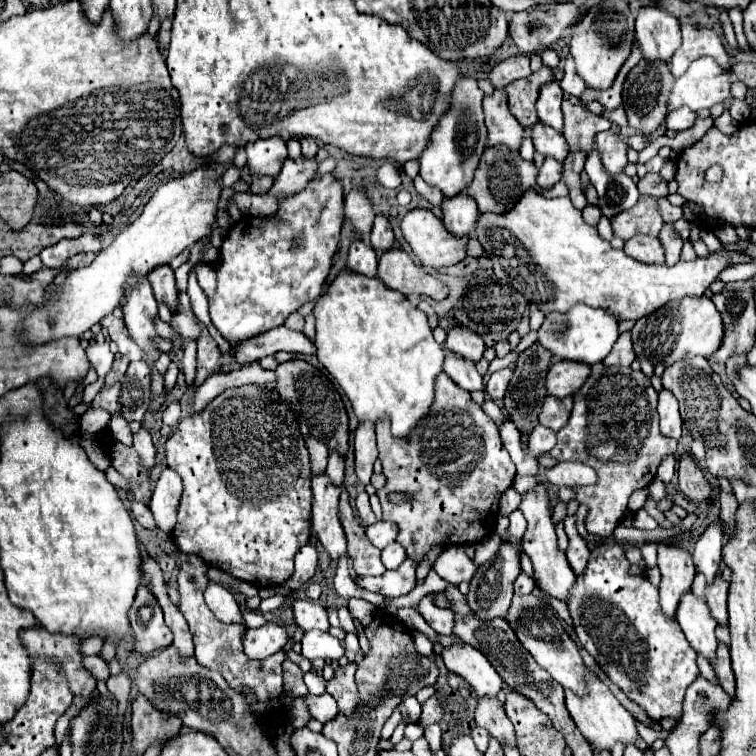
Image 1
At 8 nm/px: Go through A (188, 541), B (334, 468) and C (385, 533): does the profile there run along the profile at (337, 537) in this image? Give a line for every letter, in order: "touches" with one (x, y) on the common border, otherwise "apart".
A: touches (311, 506)
B: touches (331, 481)
C: apart

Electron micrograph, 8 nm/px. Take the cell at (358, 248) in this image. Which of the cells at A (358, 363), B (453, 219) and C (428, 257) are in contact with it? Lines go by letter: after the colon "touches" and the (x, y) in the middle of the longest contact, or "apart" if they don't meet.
A: touches (361, 274)
B: apart
C: apart

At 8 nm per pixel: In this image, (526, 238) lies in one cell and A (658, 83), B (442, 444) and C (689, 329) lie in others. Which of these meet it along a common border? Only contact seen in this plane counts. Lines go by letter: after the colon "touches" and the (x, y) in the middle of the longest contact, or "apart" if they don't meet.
A: apart
B: apart
C: touches (670, 302)

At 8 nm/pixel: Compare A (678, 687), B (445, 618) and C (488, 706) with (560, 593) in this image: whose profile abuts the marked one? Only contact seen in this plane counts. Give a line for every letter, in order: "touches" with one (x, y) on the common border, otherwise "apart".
A: touches (571, 590)
B: apart
C: apart

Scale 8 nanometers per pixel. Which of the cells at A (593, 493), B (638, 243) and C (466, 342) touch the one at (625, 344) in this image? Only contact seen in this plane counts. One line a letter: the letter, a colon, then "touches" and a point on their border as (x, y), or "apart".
A: touches (614, 365)
B: apart
C: apart

